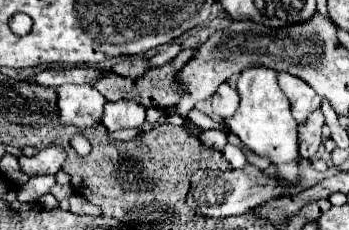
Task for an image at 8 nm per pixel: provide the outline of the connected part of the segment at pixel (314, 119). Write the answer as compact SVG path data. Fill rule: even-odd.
M319 111L309 115L309 123L297 125L297 135L299 135L299 157L301 159L311 159L319 145L321 145L321 127L325 125L325 117Z

